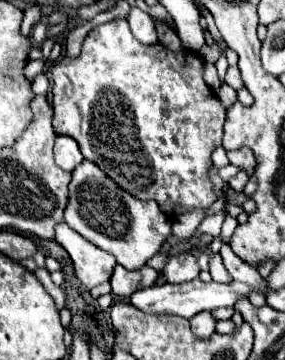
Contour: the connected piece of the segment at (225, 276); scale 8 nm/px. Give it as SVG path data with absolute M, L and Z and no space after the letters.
M212 254L210 256L210 274L212 274L212 280L214 282L230 282L232 278L230 278L230 274L226 272L226 268L224 268L224 264L222 264L222 258L220 258L220 254Z

